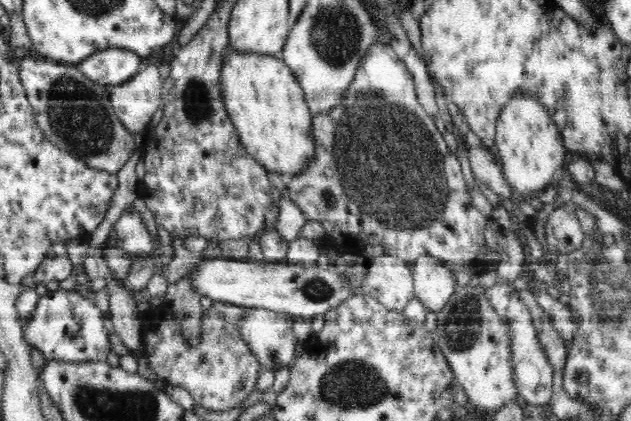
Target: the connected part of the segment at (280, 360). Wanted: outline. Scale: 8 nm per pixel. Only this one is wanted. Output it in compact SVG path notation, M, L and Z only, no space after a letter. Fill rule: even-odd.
M247 308L243 318L238 323L242 341L248 343L252 353L256 354L260 366L264 370L274 370L277 373L283 366L290 365L295 359L297 339L292 333L293 317L290 314L278 313L264 308Z

